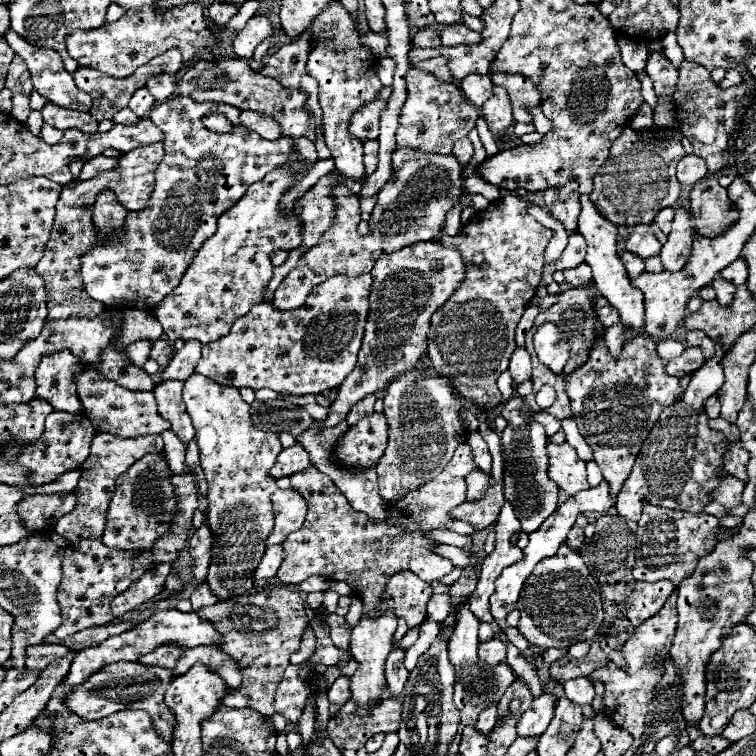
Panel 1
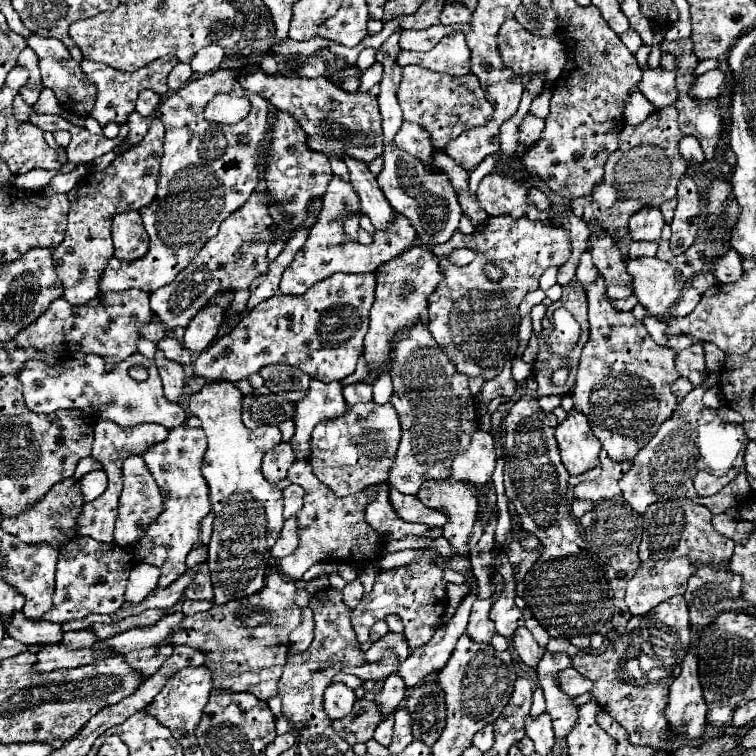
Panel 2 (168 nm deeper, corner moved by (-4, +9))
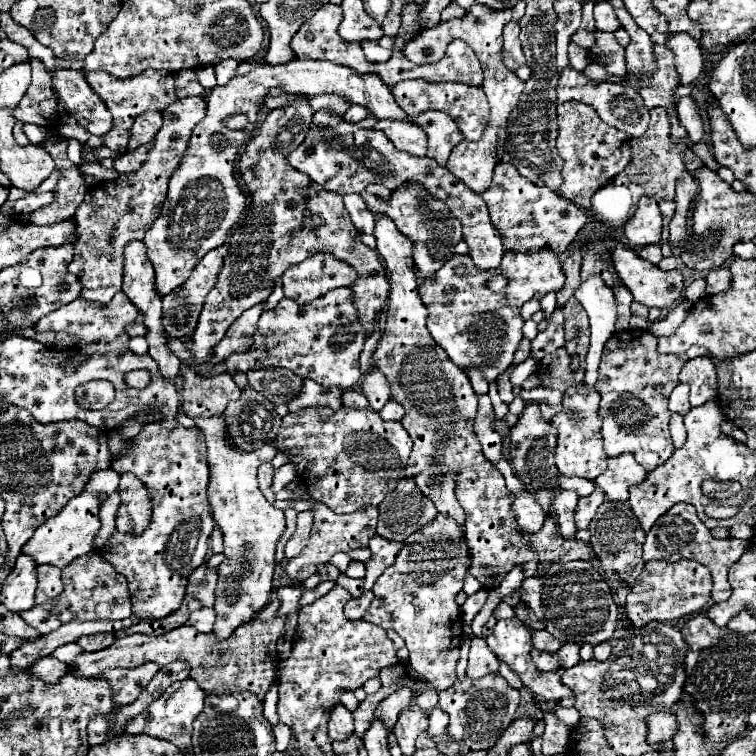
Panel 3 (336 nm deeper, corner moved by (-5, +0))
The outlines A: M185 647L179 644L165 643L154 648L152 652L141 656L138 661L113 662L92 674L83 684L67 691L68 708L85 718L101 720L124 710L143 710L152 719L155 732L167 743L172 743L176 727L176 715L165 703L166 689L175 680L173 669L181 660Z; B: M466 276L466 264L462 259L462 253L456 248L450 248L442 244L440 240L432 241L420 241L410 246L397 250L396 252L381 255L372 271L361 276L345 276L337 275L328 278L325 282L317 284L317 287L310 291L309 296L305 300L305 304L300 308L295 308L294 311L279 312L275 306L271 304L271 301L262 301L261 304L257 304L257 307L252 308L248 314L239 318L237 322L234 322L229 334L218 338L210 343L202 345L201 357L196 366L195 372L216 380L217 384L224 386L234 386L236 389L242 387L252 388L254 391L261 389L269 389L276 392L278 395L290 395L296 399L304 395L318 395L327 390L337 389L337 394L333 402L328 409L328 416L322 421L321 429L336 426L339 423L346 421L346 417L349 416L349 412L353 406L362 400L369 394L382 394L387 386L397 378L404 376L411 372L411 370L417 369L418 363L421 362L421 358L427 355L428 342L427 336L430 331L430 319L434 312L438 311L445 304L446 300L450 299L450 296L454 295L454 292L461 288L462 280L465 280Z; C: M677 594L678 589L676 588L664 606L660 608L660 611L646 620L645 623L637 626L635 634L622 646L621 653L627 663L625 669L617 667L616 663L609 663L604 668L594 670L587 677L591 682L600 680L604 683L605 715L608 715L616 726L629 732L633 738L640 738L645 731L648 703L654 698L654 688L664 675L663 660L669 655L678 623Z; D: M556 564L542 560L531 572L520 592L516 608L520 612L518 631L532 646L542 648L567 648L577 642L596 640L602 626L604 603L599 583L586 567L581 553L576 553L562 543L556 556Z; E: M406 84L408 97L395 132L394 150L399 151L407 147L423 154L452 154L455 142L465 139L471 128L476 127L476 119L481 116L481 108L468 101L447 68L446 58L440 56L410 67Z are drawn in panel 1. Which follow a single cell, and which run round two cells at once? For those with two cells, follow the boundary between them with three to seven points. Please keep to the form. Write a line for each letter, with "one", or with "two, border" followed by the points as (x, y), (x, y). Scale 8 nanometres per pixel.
A: two, border (136, 661), (162, 665), (172, 669)
B: two, border (369, 273), (372, 280), (367, 296), (367, 316), (356, 356), (356, 363), (337, 389)
C: one
D: one
E: two, border (412, 66), (429, 71), (435, 77), (444, 81), (453, 80)

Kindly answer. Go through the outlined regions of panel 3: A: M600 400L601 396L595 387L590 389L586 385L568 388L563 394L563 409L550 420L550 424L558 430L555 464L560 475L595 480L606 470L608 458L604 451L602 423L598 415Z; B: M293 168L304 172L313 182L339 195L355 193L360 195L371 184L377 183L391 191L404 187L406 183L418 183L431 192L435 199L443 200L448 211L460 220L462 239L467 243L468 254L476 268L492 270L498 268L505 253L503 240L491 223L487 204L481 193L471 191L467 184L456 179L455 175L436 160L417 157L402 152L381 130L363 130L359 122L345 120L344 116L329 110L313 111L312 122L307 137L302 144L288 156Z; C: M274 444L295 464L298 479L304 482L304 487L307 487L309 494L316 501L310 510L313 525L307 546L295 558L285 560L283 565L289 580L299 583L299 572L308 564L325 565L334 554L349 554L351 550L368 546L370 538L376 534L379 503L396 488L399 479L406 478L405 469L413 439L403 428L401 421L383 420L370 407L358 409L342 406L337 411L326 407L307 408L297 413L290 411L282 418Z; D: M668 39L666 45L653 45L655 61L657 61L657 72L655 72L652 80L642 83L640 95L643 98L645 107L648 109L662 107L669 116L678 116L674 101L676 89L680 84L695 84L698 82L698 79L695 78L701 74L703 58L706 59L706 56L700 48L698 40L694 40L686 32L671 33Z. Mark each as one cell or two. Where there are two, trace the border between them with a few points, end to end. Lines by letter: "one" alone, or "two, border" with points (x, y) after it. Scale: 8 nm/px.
A: one
B: one
C: two, border (316, 501), (324, 503), (336, 513), (349, 513), (369, 504), (377, 506)
D: two, border (665, 45), (674, 54), (674, 67), (678, 73), (680, 83)

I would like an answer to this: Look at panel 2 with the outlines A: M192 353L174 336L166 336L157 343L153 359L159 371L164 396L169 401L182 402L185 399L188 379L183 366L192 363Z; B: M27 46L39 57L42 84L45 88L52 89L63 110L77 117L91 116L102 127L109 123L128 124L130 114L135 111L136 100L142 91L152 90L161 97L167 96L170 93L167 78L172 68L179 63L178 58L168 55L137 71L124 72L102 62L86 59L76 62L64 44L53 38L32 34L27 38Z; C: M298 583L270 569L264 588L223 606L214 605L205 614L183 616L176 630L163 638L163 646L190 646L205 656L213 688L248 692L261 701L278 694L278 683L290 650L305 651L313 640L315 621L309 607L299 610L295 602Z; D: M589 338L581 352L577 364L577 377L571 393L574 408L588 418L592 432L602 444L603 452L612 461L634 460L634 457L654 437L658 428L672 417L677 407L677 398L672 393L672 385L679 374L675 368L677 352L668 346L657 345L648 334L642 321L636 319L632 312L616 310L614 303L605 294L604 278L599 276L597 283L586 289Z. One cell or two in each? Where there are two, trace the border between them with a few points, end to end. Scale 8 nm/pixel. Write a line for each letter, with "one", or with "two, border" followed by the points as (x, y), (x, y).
A: two, border (157, 348), (167, 358), (175, 360), (182, 366)
B: two, border (80, 62), (79, 65), (82, 72), (96, 88), (96, 97), (89, 113), (90, 115)
C: two, border (302, 610), (299, 622), (288, 635), (290, 649)
D: one

